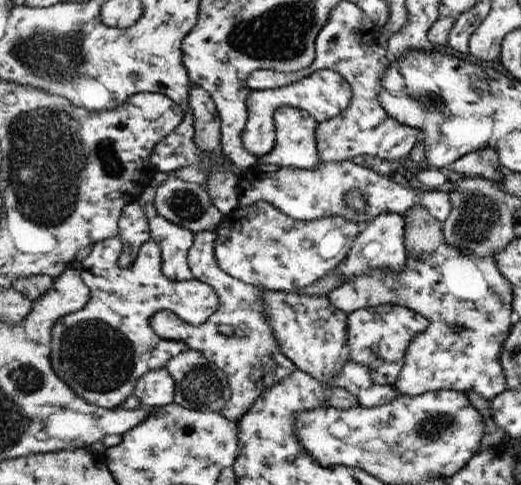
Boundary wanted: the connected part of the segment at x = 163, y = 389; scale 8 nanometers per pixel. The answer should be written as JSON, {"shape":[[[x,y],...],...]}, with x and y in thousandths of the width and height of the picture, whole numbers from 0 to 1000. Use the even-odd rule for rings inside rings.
{"shape":[[[315,757],[276,773],[259,802],[274,837],[315,839],[338,831],[342,808],[338,777]]]}

